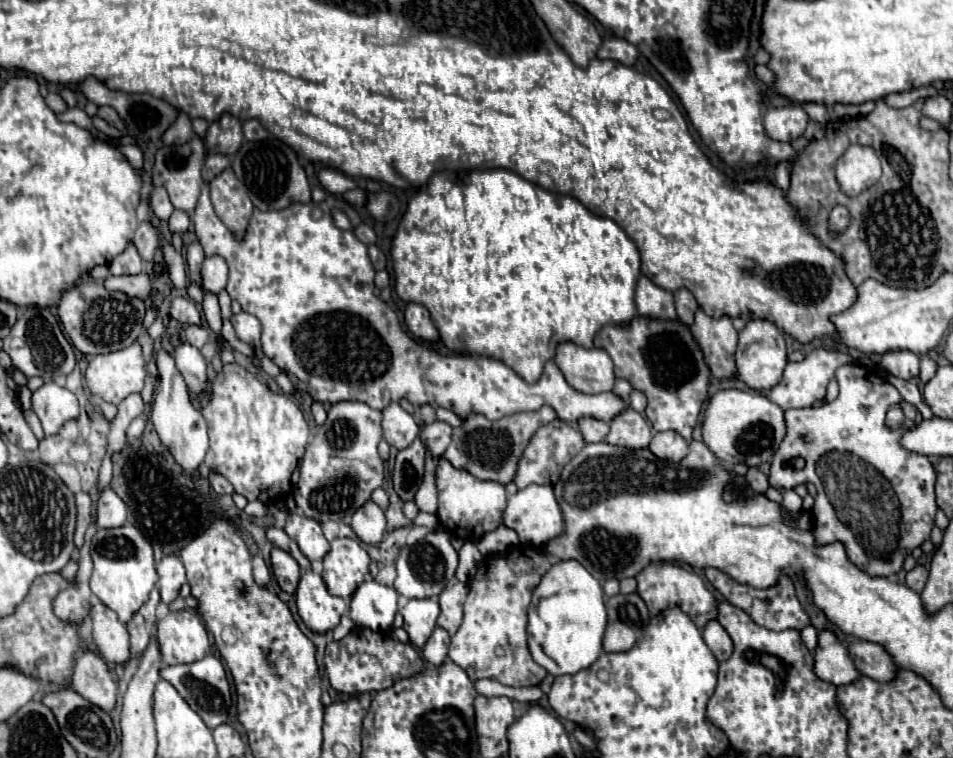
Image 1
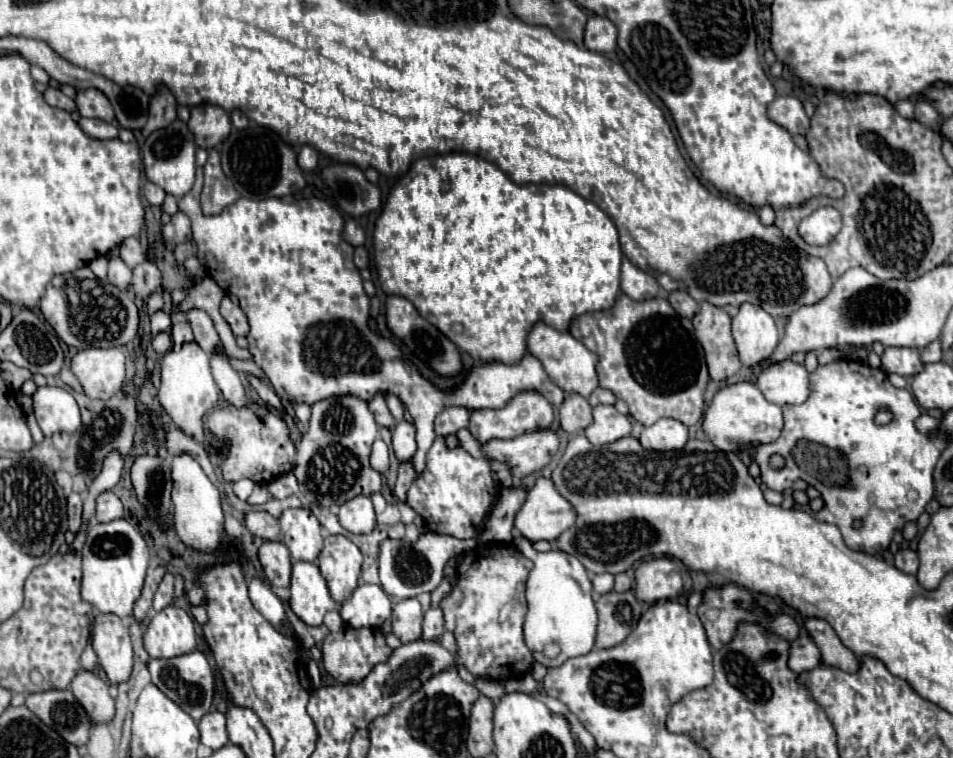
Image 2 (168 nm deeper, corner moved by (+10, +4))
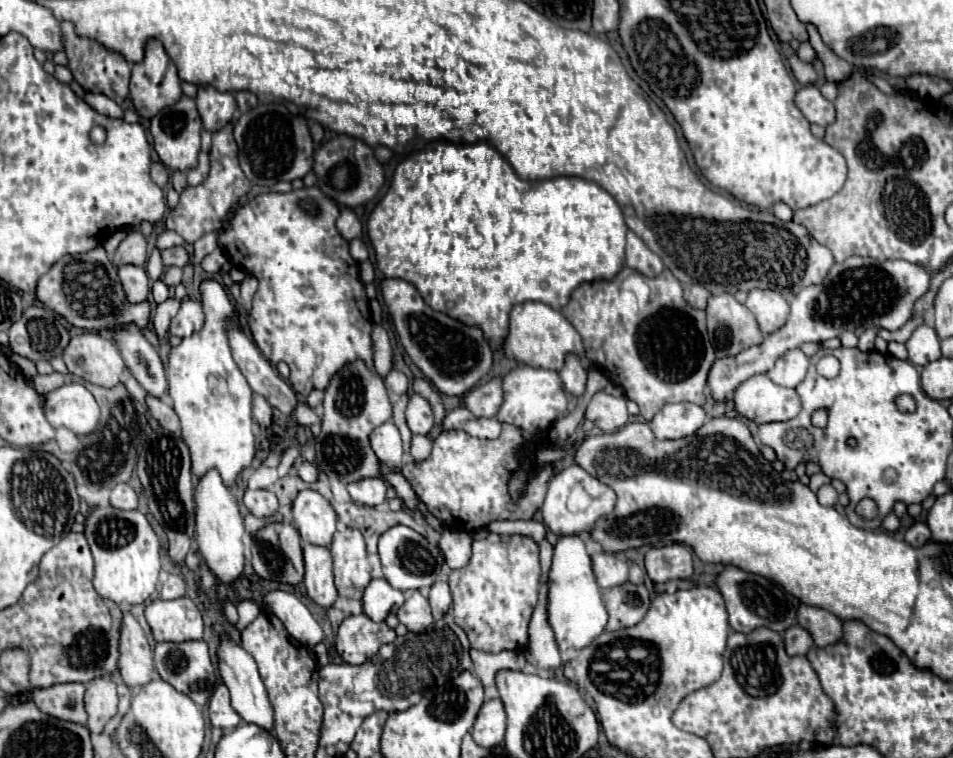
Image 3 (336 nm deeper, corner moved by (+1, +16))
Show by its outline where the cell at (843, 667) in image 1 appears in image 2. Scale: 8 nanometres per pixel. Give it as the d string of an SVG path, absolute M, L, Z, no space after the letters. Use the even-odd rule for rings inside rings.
M801 632L799 638L789 644L789 668L799 674L819 664L821 664L819 648L813 644L813 640L805 632Z

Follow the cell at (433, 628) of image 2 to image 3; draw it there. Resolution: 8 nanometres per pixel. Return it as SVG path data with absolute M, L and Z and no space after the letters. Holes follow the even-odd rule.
M438 580L432 590L430 590L430 606L432 606L432 616L434 620L440 620L452 606L452 596L450 596L450 588L446 580Z

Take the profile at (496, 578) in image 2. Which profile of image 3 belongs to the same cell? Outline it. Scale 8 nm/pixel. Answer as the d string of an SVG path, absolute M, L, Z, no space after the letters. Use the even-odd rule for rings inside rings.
M514 536L510 542L472 542L472 558L464 568L448 576L454 598L452 614L456 624L466 632L472 648L498 654L502 650L524 652L528 646L528 626L538 604L540 560L538 544L528 536Z

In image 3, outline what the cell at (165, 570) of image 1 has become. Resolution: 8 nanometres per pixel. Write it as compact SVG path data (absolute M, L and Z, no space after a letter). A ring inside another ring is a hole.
M170 574L168 580L162 586L162 598L164 600L174 600L174 598L182 598L186 594L186 582L180 574Z

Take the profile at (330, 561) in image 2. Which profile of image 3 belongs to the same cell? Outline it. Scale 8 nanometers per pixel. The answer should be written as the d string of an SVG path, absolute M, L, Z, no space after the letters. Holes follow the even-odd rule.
M340 528L334 534L330 546L334 558L334 578L338 594L344 598L362 598L366 584L370 582L370 564L366 542L354 528Z

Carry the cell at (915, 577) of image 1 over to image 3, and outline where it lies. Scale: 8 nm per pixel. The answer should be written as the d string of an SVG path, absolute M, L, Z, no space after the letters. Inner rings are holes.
M914 524L912 528L908 528L906 530L906 534L904 534L904 540L910 544L910 546L924 546L928 540L930 540L930 530L928 530L928 526L926 524Z

